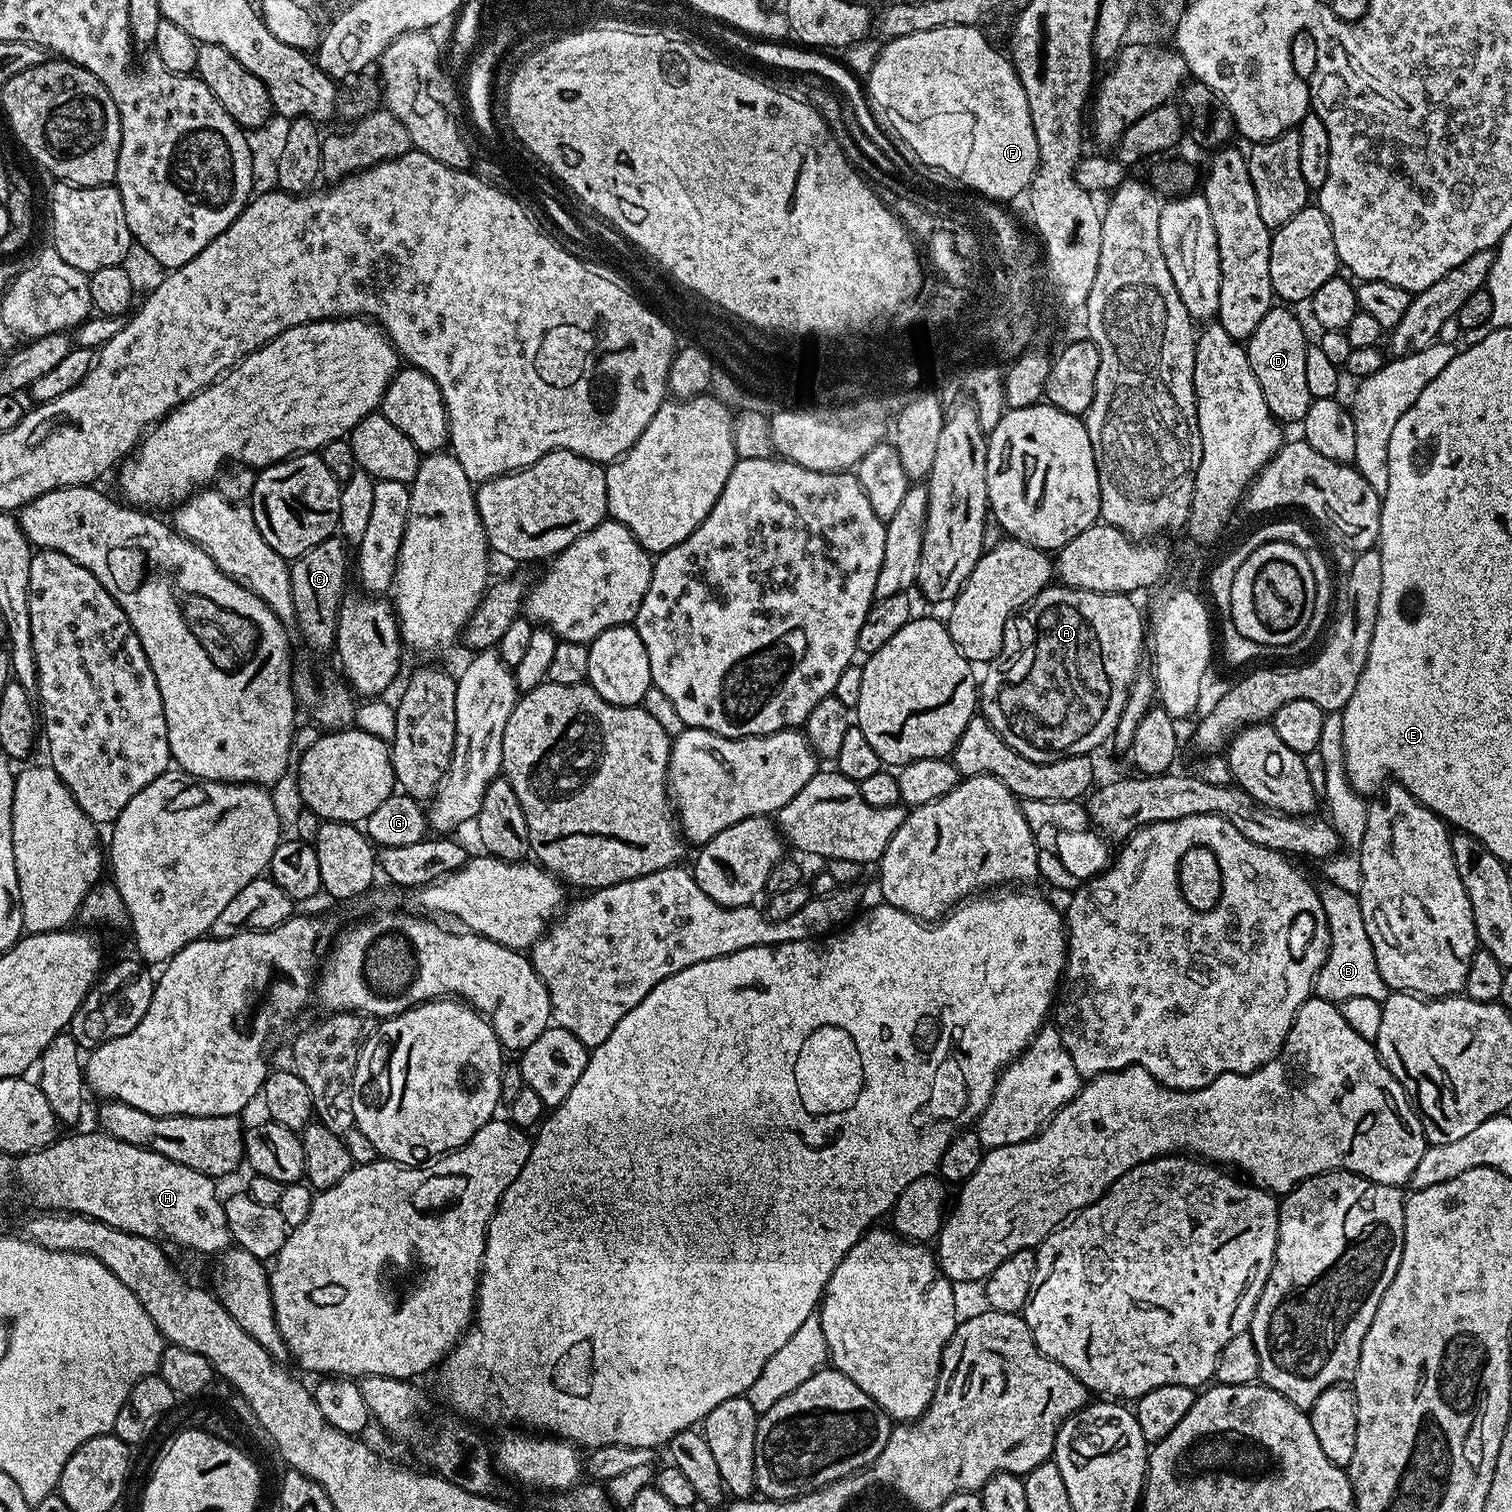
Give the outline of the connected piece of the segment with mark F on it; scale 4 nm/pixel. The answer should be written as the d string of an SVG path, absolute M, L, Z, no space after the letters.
M977 25L968 26L944 26L941 29L923 31L917 34L908 34L903 38L887 41L880 49L880 54L875 60L871 72L866 78L866 91L871 109L874 110L876 121L888 128L899 138L901 143L907 145L913 152L913 157L925 167L942 170L949 179L958 180L968 187L969 191L977 195L997 202L1009 202L1008 200L1020 197L1031 187L1033 175L1036 173L1040 162L1038 154L1038 142L1034 135L1034 126L1030 117L1029 102L1026 92L1022 88L1021 80L1017 76L1016 68L1011 59L996 50L987 38L980 32Z

